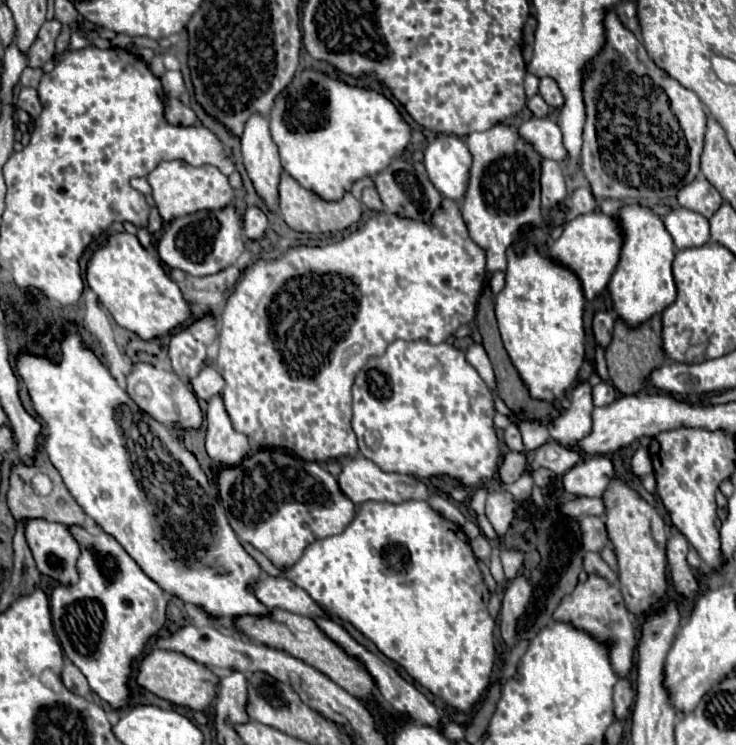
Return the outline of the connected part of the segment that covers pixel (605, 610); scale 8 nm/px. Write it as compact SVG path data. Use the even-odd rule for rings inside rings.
M588 574L586 582L578 582L574 592L568 594L566 598L562 598L560 606L554 610L554 620L570 622L570 624L578 626L580 630L590 632L598 640L610 642L612 668L620 676L618 684L614 686L614 706L616 706L614 710L616 710L616 720L624 720L630 714L630 706L634 700L634 690L630 688L628 674L632 668L632 654L634 654L636 638L634 638L634 626L630 622L632 616L630 616L628 608L624 606L622 592L614 584L610 584L606 578L602 578L598 574Z

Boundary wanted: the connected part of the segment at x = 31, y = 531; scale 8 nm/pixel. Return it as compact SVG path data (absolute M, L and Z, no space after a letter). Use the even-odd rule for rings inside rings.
M24 518L22 522L38 570L62 584L76 582L76 560L80 548L68 528L44 518Z

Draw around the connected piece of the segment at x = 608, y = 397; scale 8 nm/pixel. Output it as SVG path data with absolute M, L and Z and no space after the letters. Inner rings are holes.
M600 382L592 388L592 398L594 398L594 406L606 406L616 398L616 388L610 382Z

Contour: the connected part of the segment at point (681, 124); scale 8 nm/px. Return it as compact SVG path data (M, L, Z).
M614 12L604 16L606 42L602 50L584 66L582 94L586 104L582 172L590 182L594 198L612 200L658 200L676 196L700 172L700 154L706 132L706 114L700 98L670 78L648 56L644 44L620 22Z

